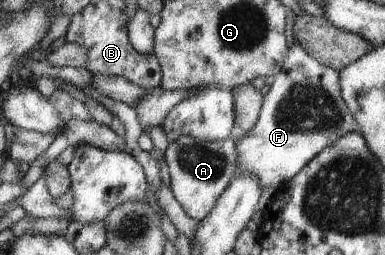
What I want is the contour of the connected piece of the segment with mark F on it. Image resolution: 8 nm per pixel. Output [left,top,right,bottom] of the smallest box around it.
[237,39,357,189]

